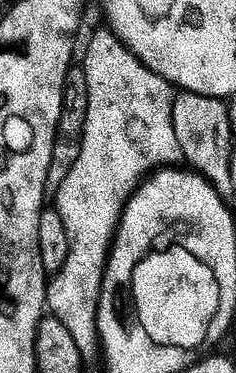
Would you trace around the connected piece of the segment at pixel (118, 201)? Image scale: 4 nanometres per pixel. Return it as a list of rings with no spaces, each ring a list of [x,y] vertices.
[[[102,27],[91,37],[87,54],[81,61],[85,79],[89,87],[89,115],[85,123],[83,150],[69,171],[69,179],[61,183],[57,194],[57,208],[61,219],[65,219],[65,231],[69,235],[69,259],[58,275],[50,278],[47,287],[47,307],[50,316],[57,318],[77,339],[77,347],[90,351],[97,345],[97,322],[99,320],[99,296],[103,294],[103,275],[107,271],[107,258],[111,256],[111,246],[115,231],[119,228],[119,218],[127,207],[132,193],[148,175],[164,168],[175,167],[184,160],[181,144],[174,131],[173,107],[176,90],[159,73],[153,72],[120,37],[110,28]]]

